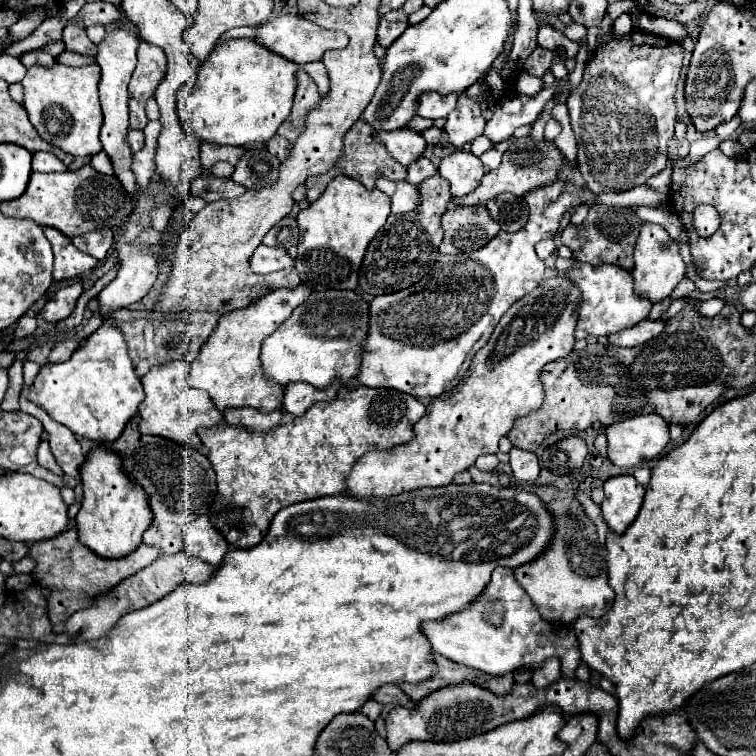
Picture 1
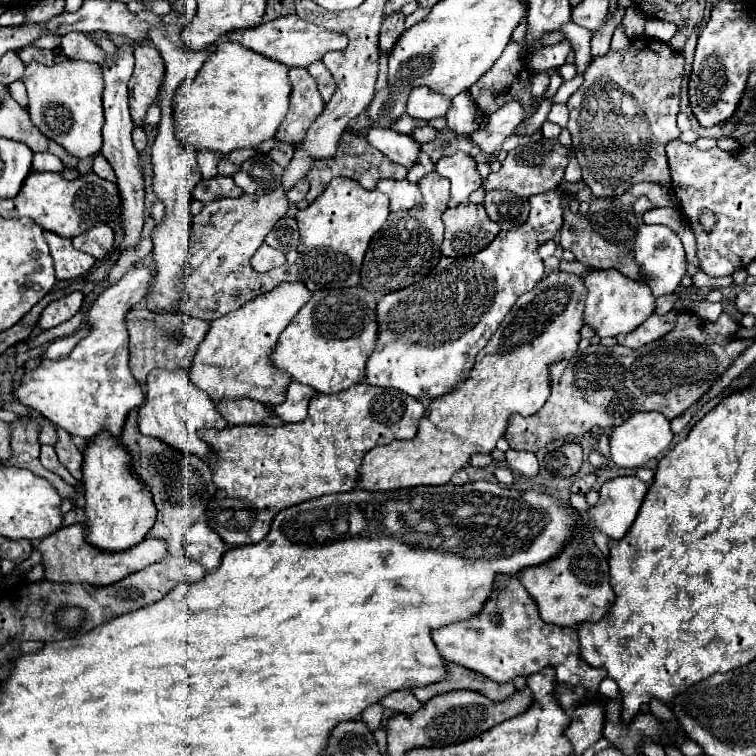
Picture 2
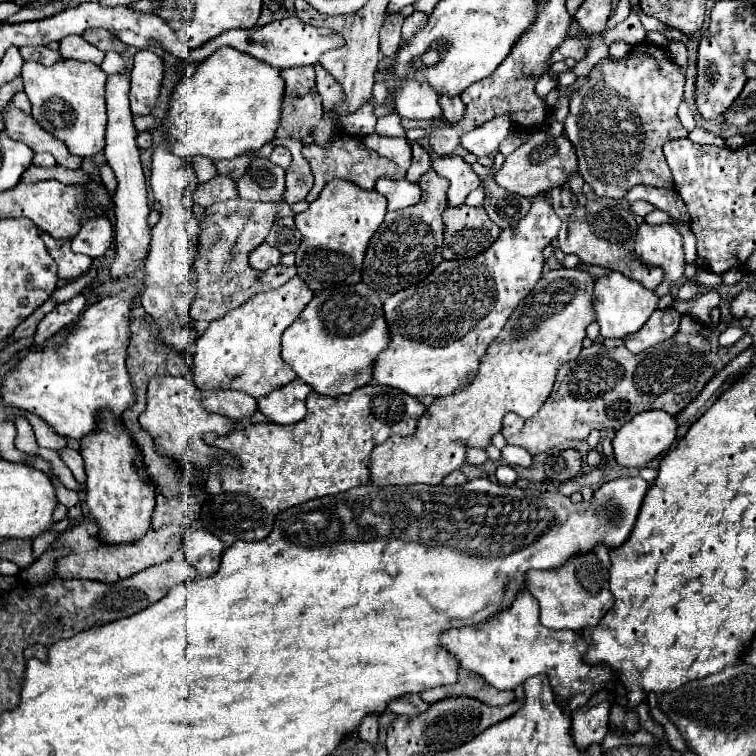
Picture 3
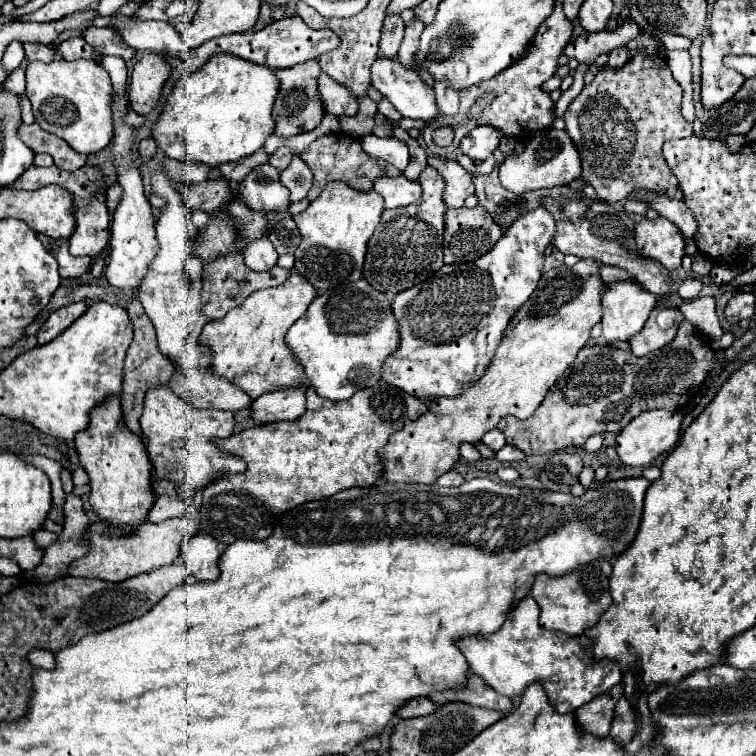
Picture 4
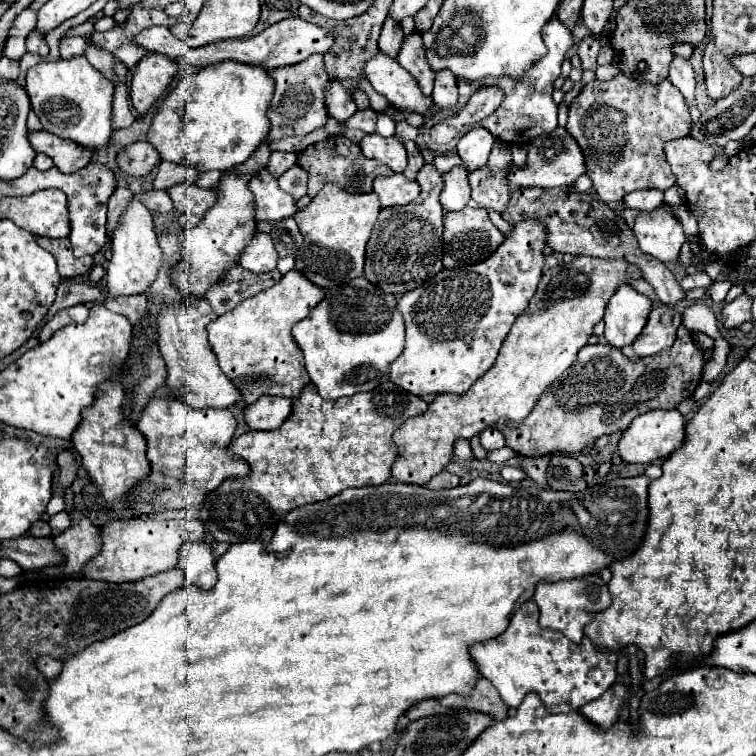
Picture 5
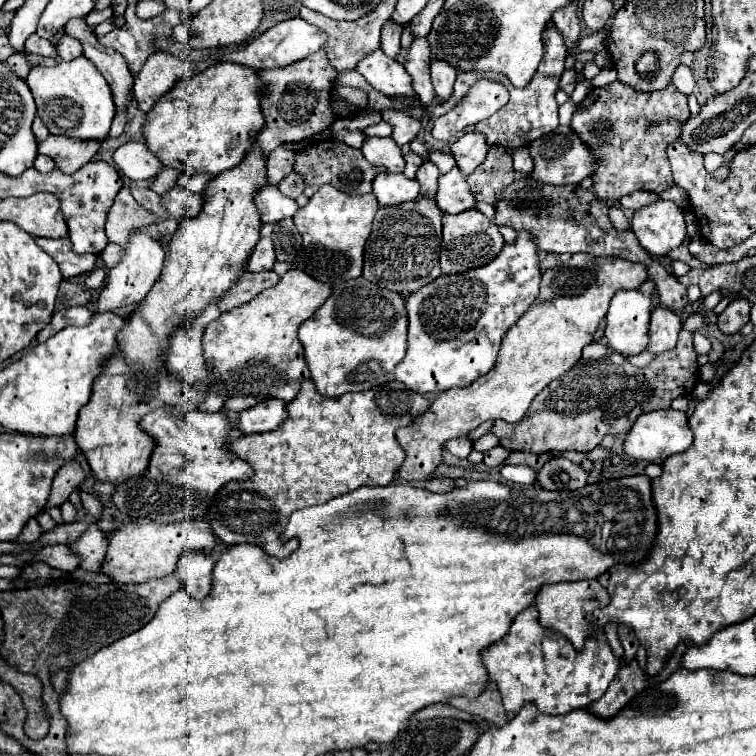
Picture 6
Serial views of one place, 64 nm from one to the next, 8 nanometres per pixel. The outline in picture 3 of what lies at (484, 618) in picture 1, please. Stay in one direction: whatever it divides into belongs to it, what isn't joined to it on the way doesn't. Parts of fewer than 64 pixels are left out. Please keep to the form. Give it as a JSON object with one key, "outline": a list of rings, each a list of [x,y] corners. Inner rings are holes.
{"outline":[[[520,590],[512,606],[496,612],[490,622],[486,620],[478,626],[462,626],[442,632],[440,646],[450,656],[456,656],[462,668],[480,674],[488,684],[500,690],[516,688],[534,674],[548,674],[556,698],[560,702],[566,700],[566,712],[584,706],[610,678],[614,678],[606,664],[586,664],[586,642],[578,632],[552,630],[540,624],[536,598],[528,590]]]}

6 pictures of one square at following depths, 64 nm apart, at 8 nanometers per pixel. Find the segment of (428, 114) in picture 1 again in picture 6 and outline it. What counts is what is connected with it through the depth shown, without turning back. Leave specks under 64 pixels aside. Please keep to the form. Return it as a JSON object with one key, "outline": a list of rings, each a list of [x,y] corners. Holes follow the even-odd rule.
{"outline":[[[376,50],[368,54],[364,60],[360,60],[356,70],[370,82],[372,88],[386,94],[388,98],[406,98],[408,102],[418,102],[418,96],[412,88],[412,78],[406,68],[398,60],[384,56],[384,52]]]}

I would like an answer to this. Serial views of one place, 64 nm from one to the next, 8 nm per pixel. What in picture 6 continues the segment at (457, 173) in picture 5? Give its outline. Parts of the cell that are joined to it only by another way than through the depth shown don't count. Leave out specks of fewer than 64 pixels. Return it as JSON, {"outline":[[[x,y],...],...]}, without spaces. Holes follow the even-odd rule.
{"outline":[[[452,168],[448,174],[442,174],[438,178],[438,194],[436,194],[436,204],[444,214],[458,214],[464,212],[466,208],[472,208],[476,204],[466,176],[460,168]]]}

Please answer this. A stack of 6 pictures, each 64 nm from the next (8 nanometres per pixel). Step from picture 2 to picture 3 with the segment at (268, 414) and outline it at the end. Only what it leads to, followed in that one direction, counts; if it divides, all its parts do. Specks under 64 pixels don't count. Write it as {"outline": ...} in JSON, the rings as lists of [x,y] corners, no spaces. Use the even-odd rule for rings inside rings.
{"outline":[[[204,392],[204,406],[210,412],[228,416],[232,422],[252,418],[258,412],[258,400],[244,392]]]}

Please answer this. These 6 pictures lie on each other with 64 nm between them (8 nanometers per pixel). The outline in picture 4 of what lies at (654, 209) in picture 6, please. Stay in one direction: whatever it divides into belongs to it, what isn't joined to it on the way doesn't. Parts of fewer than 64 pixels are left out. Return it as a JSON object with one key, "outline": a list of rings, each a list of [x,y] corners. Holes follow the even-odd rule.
{"outline":[[[666,218],[642,220],[634,230],[636,250],[650,260],[660,262],[668,272],[680,270],[684,258],[684,236]]]}

